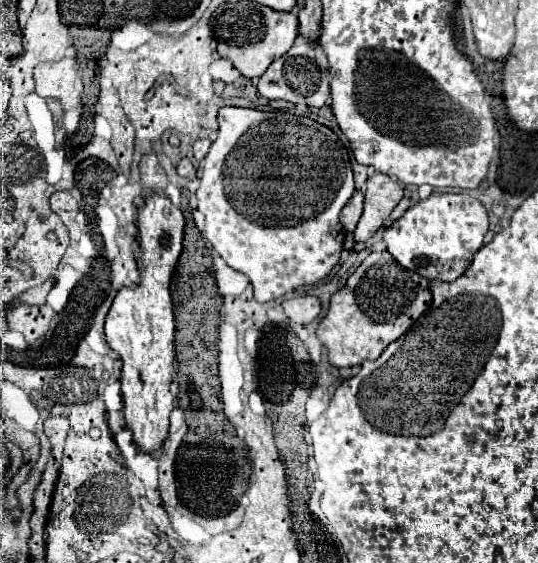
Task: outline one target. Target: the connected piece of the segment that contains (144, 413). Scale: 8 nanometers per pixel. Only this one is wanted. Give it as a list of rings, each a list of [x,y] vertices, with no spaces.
[[[151,192],[143,198],[143,206],[137,208],[139,226],[139,282],[135,288],[123,286],[105,318],[107,344],[123,360],[121,392],[123,392],[123,416],[127,428],[133,430],[133,440],[141,452],[161,448],[167,430],[169,414],[173,410],[173,396],[169,392],[171,374],[175,370],[173,348],[173,302],[171,302],[171,274],[181,256],[181,240],[185,218],[177,206],[163,194]]]

